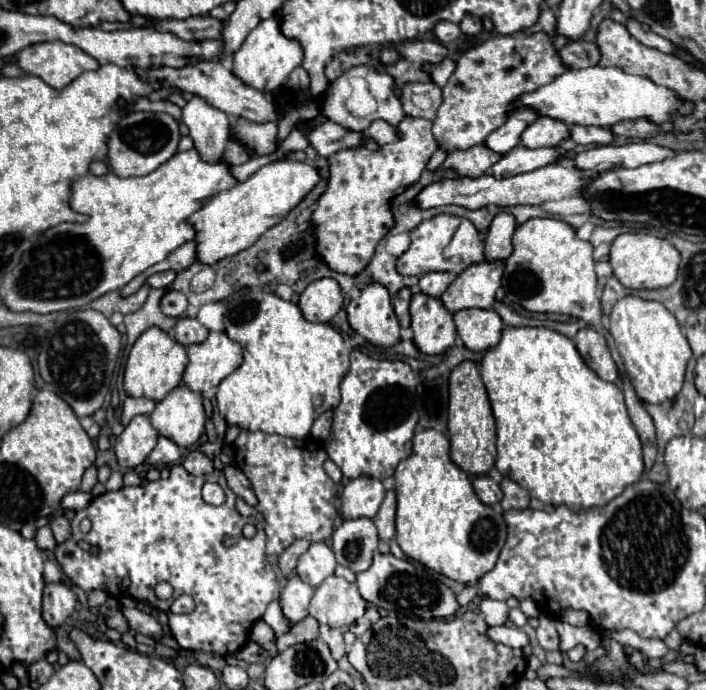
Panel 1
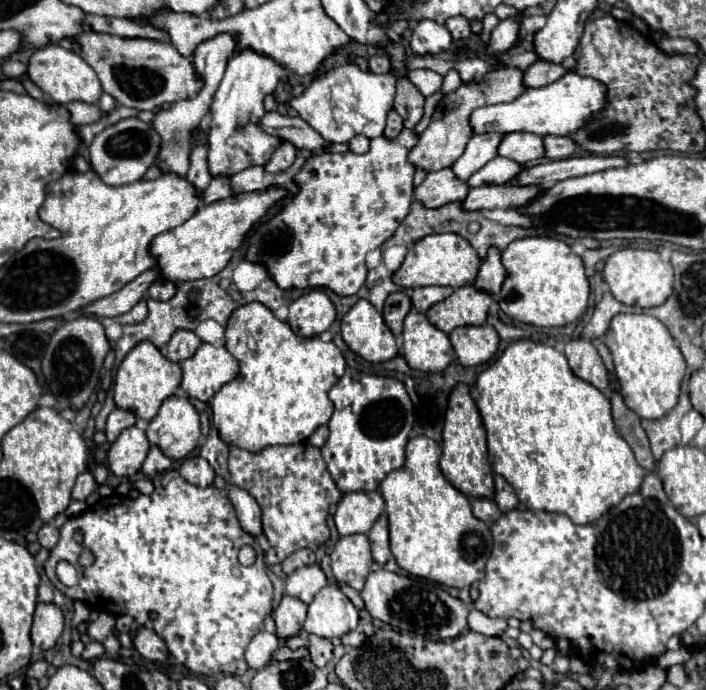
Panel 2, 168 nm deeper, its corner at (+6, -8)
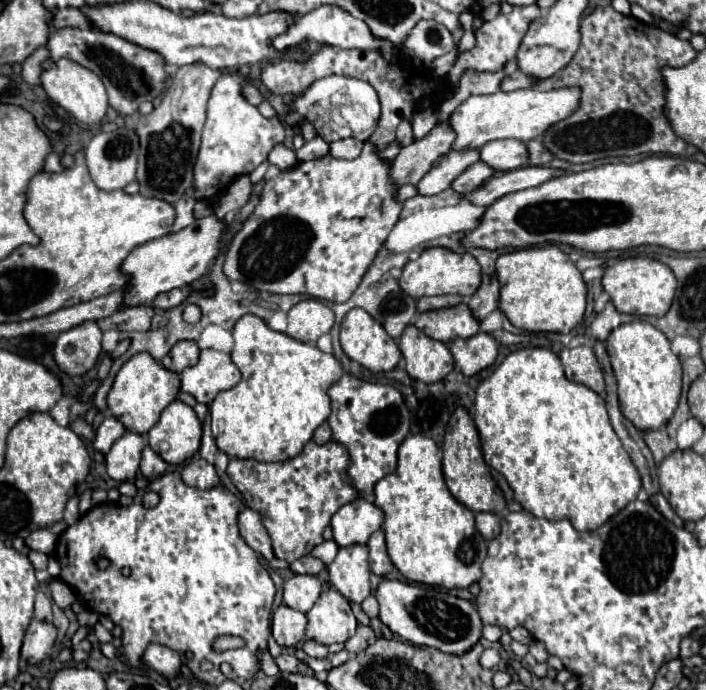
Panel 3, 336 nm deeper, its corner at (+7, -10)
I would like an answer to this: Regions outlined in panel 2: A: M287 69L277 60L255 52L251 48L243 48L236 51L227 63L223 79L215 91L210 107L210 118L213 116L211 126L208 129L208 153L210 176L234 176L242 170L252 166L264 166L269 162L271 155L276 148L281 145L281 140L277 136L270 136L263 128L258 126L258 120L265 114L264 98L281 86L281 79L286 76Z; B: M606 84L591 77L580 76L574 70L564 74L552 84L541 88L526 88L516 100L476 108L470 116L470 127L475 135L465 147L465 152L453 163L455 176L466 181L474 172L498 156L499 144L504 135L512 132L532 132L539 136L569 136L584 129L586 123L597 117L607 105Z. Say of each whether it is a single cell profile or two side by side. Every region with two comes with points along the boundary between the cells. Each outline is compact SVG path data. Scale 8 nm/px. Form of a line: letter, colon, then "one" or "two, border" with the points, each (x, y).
A: one
B: two, border (475, 134), (496, 131), (503, 135)

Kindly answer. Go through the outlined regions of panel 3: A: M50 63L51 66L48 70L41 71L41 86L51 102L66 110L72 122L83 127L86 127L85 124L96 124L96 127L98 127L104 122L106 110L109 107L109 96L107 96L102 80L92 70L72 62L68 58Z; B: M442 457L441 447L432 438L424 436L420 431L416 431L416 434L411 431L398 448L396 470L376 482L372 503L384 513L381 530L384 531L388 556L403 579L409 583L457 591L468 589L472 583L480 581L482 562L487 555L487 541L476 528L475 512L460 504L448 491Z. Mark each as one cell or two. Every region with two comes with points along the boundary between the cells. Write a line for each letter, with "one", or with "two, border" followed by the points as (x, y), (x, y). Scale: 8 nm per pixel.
A: one
B: one

